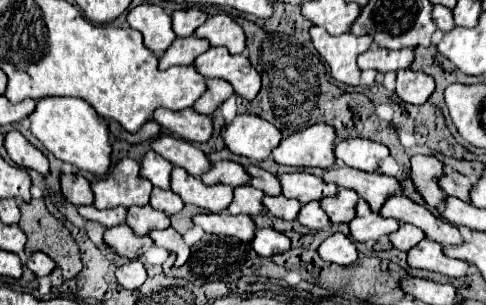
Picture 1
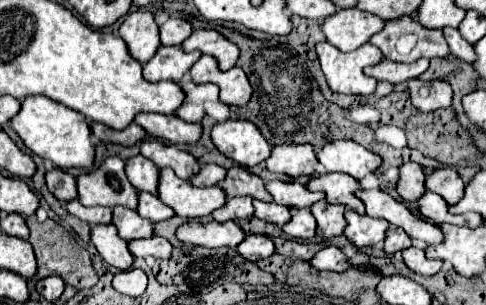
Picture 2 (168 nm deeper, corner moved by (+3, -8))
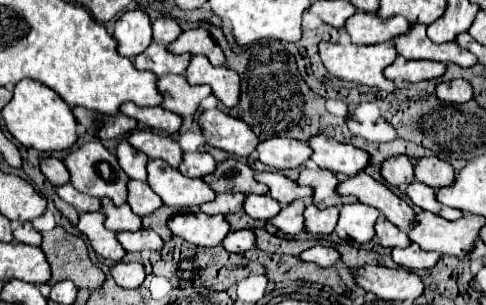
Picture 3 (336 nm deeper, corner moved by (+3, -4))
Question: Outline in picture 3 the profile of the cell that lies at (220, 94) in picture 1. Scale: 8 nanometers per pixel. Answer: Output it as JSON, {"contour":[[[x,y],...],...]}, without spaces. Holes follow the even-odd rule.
{"contour":[[[185,76],[159,78],[159,92],[163,94],[163,108],[179,116],[191,116],[197,112],[199,102],[211,94],[209,86],[191,86]]]}

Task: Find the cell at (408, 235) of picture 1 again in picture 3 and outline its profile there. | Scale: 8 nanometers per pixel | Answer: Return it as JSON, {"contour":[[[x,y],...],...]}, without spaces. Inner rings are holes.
{"contour":[[[381,216],[375,224],[375,238],[381,246],[387,246],[387,248],[407,248],[411,244],[409,236],[397,226],[389,224],[385,216]]]}

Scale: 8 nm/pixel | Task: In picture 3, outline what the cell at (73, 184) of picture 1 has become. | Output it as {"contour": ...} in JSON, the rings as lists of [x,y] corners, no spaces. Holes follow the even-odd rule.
{"contour":[[[45,158],[41,162],[41,172],[45,174],[45,178],[53,184],[53,186],[63,186],[71,180],[69,170],[65,168],[65,164],[59,158]]]}

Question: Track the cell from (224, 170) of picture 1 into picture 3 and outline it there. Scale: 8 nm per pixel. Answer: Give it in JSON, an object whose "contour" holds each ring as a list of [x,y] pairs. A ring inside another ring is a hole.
{"contour":[[[193,152],[193,154],[183,156],[183,164],[181,164],[179,172],[183,172],[183,176],[187,176],[187,178],[203,178],[203,176],[215,172],[215,168],[217,168],[217,162],[213,160],[211,154]]]}

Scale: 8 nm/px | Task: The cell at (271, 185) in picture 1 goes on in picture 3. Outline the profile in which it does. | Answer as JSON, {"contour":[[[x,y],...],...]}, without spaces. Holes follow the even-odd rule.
{"contour":[[[227,158],[217,164],[217,170],[203,178],[215,192],[243,192],[243,194],[267,194],[265,184],[255,180],[255,170],[237,158]]]}

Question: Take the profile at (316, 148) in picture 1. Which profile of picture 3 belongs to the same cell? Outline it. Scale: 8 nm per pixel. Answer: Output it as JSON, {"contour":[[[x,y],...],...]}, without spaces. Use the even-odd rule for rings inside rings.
{"contour":[[[277,136],[273,140],[261,142],[257,146],[257,154],[265,166],[283,170],[283,168],[299,168],[301,164],[305,164],[311,156],[311,148],[307,142]]]}

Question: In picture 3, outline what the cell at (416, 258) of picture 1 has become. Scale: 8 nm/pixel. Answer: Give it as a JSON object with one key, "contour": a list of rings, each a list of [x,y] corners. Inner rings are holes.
{"contour":[[[411,244],[409,248],[393,248],[393,260],[409,270],[417,268],[433,268],[439,260],[437,252],[425,252],[417,244]]]}

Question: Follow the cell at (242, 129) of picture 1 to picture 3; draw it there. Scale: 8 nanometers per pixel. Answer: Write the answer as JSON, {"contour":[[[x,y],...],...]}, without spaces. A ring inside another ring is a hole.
{"contour":[[[205,110],[199,118],[199,124],[207,144],[239,158],[251,156],[251,152],[259,144],[259,138],[253,134],[249,124],[229,114],[223,114],[221,110]]]}

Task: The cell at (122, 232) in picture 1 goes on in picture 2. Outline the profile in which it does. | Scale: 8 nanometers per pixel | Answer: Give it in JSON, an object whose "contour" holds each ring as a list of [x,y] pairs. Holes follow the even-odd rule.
{"contour":[[[97,224],[91,228],[91,242],[97,248],[99,256],[119,268],[129,270],[133,264],[133,254],[127,248],[127,242],[117,236],[117,228],[113,224]]]}

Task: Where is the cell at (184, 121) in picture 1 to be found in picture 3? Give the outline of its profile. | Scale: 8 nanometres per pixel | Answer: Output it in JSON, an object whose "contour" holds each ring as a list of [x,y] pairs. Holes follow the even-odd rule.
{"contour":[[[125,102],[121,106],[121,114],[129,116],[129,118],[135,118],[137,122],[153,128],[153,130],[159,130],[159,132],[165,132],[165,134],[175,134],[179,132],[181,124],[183,124],[183,118],[157,106],[157,108],[141,108],[133,102]]]}

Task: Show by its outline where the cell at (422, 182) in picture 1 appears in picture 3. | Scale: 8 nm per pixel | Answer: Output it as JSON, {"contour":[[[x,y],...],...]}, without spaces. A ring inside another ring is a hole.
{"contour":[[[397,156],[397,158],[385,160],[383,166],[381,166],[381,176],[391,186],[395,186],[399,190],[405,190],[407,184],[415,180],[415,176],[413,176],[413,164],[411,164],[409,156]]]}

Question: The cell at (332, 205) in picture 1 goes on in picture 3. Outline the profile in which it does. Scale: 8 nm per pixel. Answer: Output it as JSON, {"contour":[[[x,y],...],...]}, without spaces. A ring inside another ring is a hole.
{"contour":[[[309,204],[305,210],[305,230],[311,234],[331,234],[335,230],[337,216],[339,216],[337,206],[321,210],[315,204]]]}

